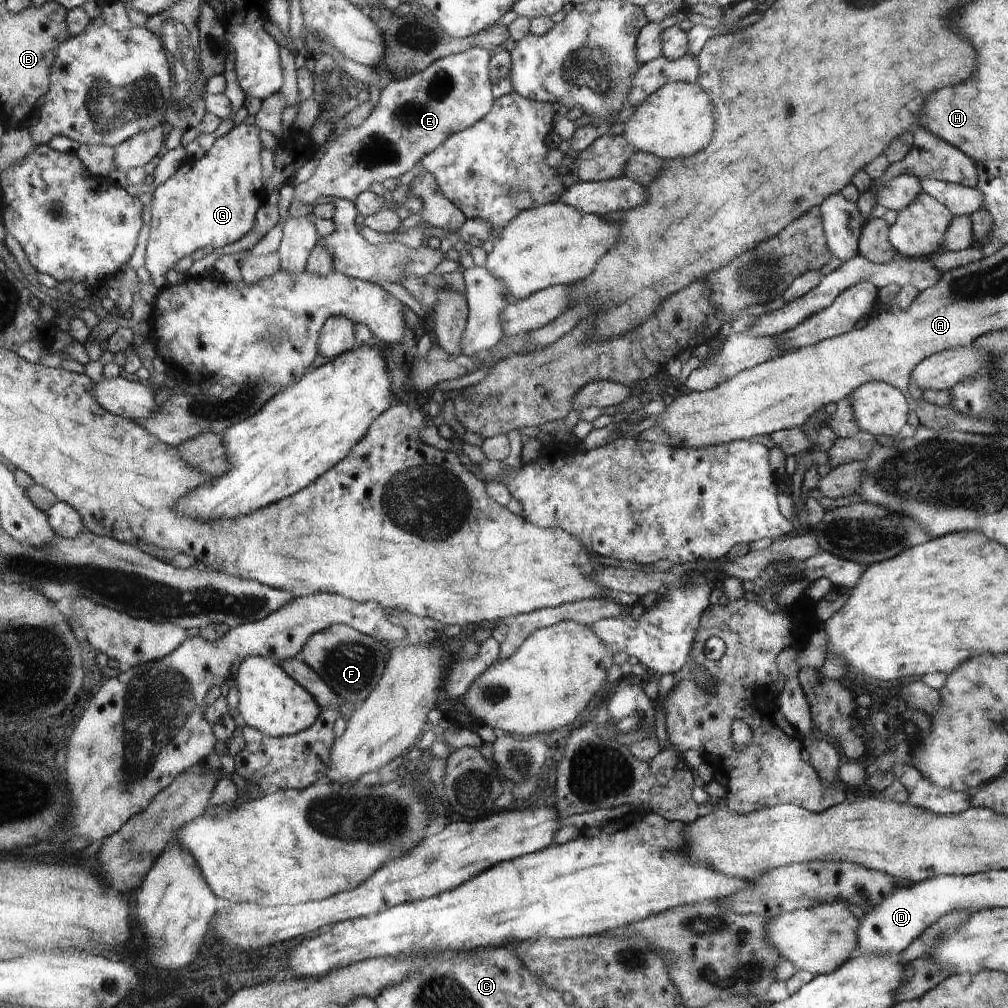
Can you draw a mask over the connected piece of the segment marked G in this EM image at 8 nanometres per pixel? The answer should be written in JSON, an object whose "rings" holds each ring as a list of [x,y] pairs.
{"rings":[[[242,123],[234,127],[227,135],[220,138],[208,156],[204,158],[188,158],[178,173],[165,184],[154,189],[153,218],[150,239],[147,246],[147,270],[151,273],[155,286],[162,290],[170,284],[167,278],[174,266],[206,246],[213,249],[226,248],[242,240],[246,234],[252,232],[255,226],[254,212],[260,206],[260,200],[252,196],[254,182],[260,182],[260,154],[262,154],[262,140],[260,128],[254,124],[246,126]]]}

